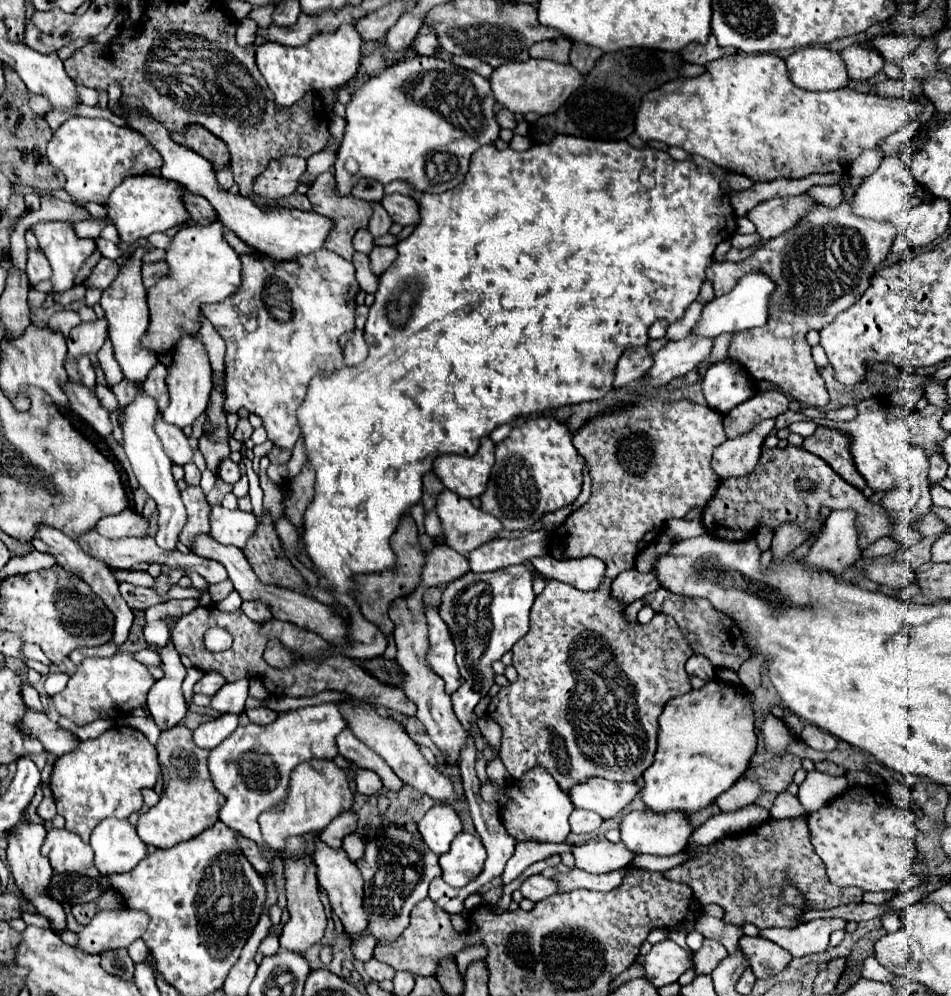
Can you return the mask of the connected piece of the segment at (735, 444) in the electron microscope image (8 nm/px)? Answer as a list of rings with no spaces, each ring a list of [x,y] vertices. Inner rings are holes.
[[[768,418],[762,424],[758,424],[752,432],[720,444],[710,460],[710,466],[716,472],[716,476],[724,480],[750,474],[752,468],[756,466],[756,460],[760,458],[764,438],[772,430],[774,430],[774,420]]]

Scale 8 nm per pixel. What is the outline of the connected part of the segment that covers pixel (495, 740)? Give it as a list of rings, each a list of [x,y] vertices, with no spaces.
[[[487,716],[480,717],[477,720],[478,727],[484,739],[496,750],[500,752],[502,731],[500,726]]]

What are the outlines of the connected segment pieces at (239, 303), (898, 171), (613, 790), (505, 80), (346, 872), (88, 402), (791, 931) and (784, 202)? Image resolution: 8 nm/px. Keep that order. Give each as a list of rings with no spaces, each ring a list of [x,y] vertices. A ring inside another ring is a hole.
[[[320,250],[320,252],[312,252],[306,256],[298,256],[296,260],[272,260],[270,256],[260,256],[260,254],[246,254],[240,256],[242,260],[242,286],[238,288],[236,294],[228,296],[224,302],[218,304],[204,304],[202,314],[212,322],[212,326],[218,330],[218,334],[224,338],[226,342],[226,400],[224,400],[224,412],[238,412],[238,408],[246,408],[252,414],[258,414],[260,418],[264,418],[264,428],[268,432],[268,438],[282,448],[294,448],[296,440],[300,438],[300,426],[298,426],[298,418],[296,418],[296,410],[300,408],[300,404],[304,402],[306,396],[306,388],[310,384],[310,380],[316,374],[324,374],[324,372],[334,372],[344,368],[344,356],[342,356],[342,348],[338,344],[338,338],[344,332],[350,332],[354,328],[354,308],[356,308],[356,294],[358,294],[358,284],[354,278],[354,266],[352,262],[340,258],[338,254],[330,252],[330,250]]]
[[[900,156],[884,158],[880,168],[862,180],[862,184],[854,190],[852,196],[852,212],[860,218],[872,218],[880,222],[892,222],[892,218],[904,208],[906,200],[916,192],[916,182],[912,180],[908,164],[900,160]]]
[[[590,780],[586,784],[578,784],[570,792],[570,800],[576,808],[586,808],[598,812],[602,818],[614,818],[620,814],[632,798],[638,794],[638,786],[634,782],[612,784],[608,780]]]
[[[528,60],[528,62],[508,62],[496,68],[490,76],[492,94],[506,110],[514,114],[552,114],[556,112],[568,96],[584,84],[584,76],[570,64],[556,64],[552,60]]]
[[[316,840],[312,860],[318,866],[318,882],[328,892],[330,906],[332,906],[334,914],[340,918],[344,932],[350,936],[362,934],[370,920],[368,920],[368,912],[364,910],[364,902],[362,902],[364,892],[362,892],[362,876],[360,876],[358,868],[348,860],[344,850],[334,850],[334,848],[326,846],[322,840]]]
[[[64,382],[60,384],[64,394],[68,396],[70,408],[80,414],[100,436],[110,436],[112,434],[112,422],[110,422],[110,412],[100,404],[96,392],[92,388],[86,388],[80,382]]]
[[[822,918],[798,924],[794,928],[766,928],[760,930],[760,936],[776,942],[784,950],[788,950],[794,958],[802,958],[824,952],[828,948],[830,934],[834,930],[842,930],[844,924],[846,922],[838,918]]]
[[[806,194],[800,196],[784,196],[760,202],[746,216],[756,226],[756,232],[762,240],[770,240],[790,230],[806,210],[812,210],[816,202],[812,202]]]

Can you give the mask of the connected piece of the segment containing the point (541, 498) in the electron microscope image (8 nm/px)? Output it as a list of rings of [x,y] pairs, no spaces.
[[[534,415],[496,444],[496,464],[480,508],[496,516],[504,530],[528,530],[544,514],[574,504],[582,490],[582,466],[584,458],[574,448],[568,426],[552,416]]]

